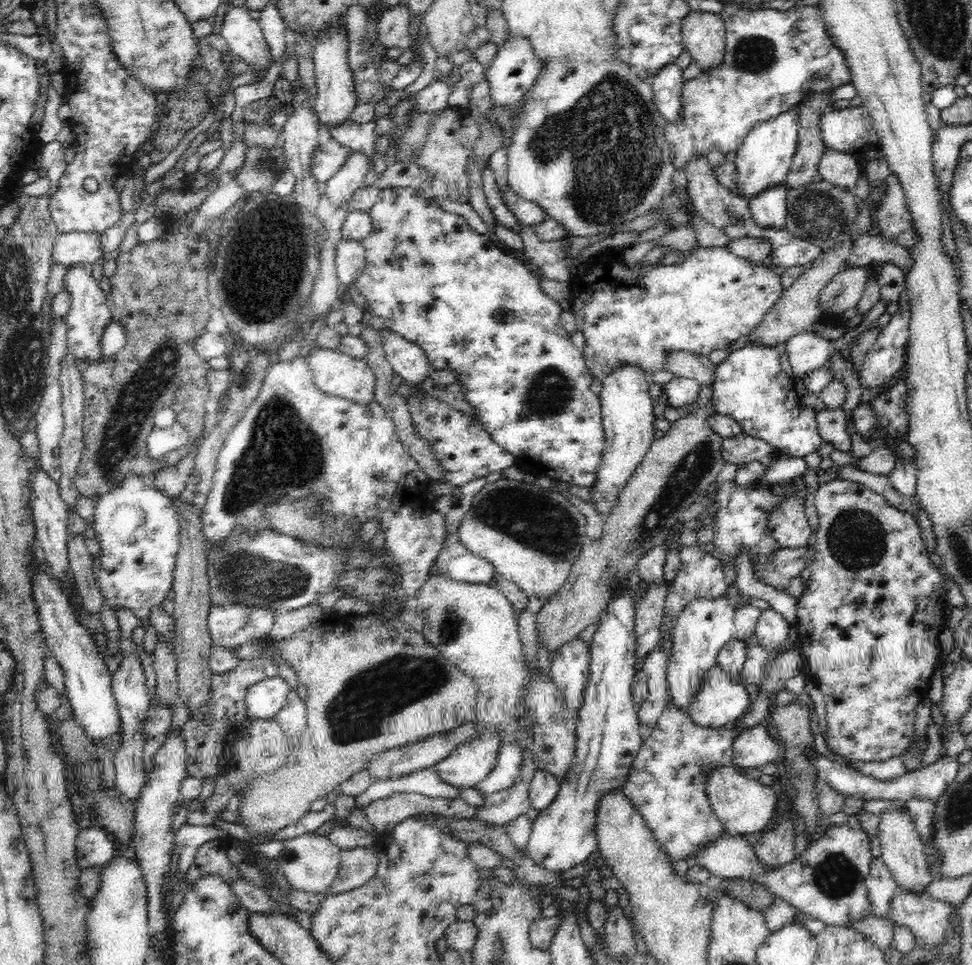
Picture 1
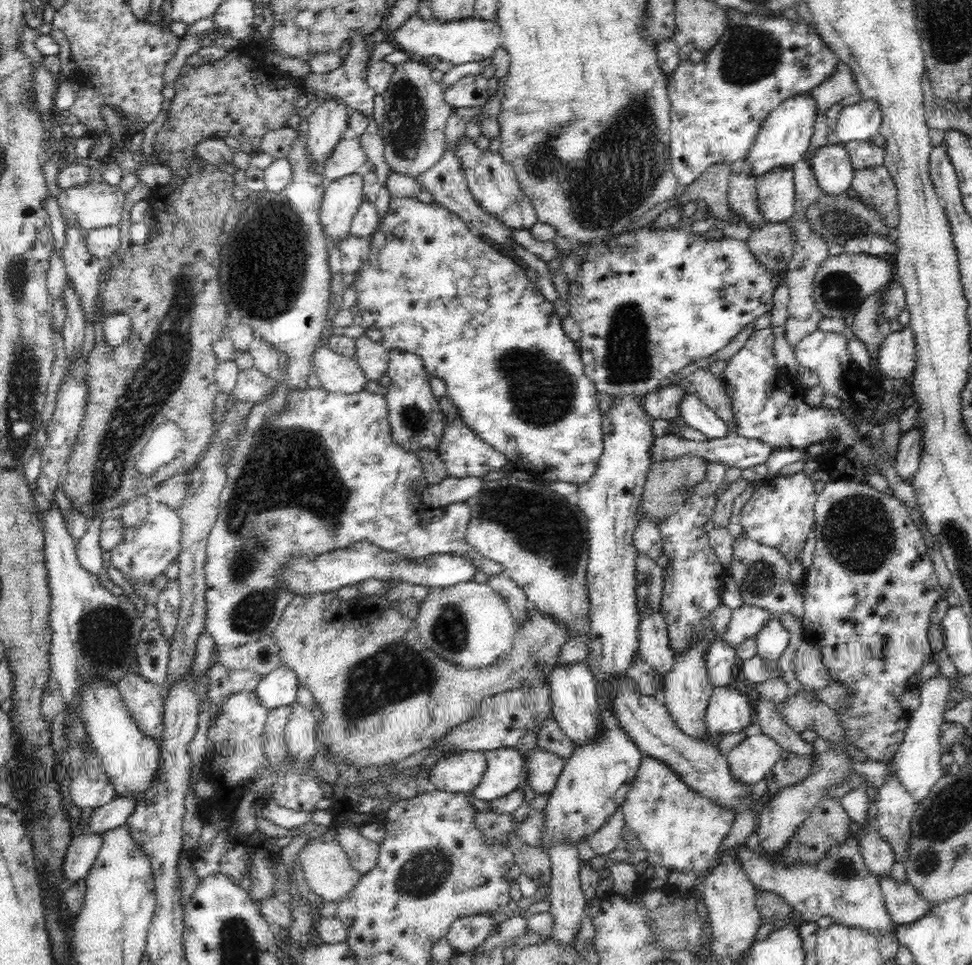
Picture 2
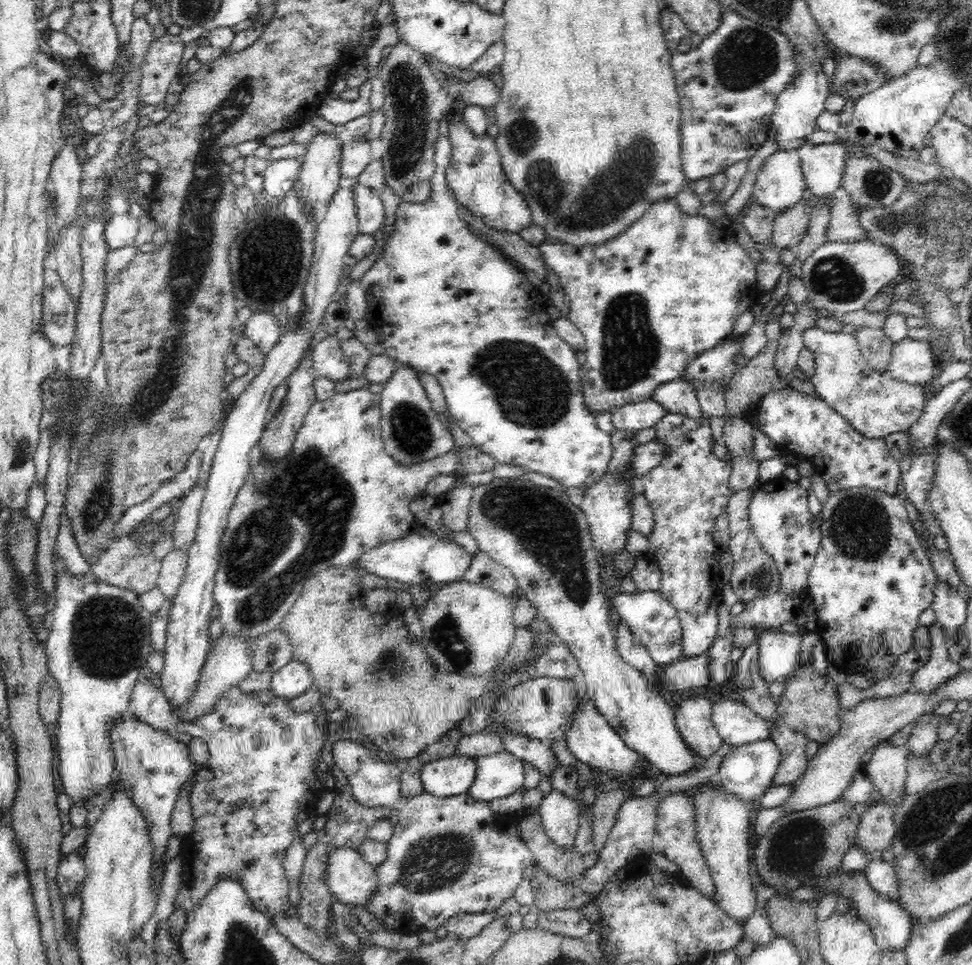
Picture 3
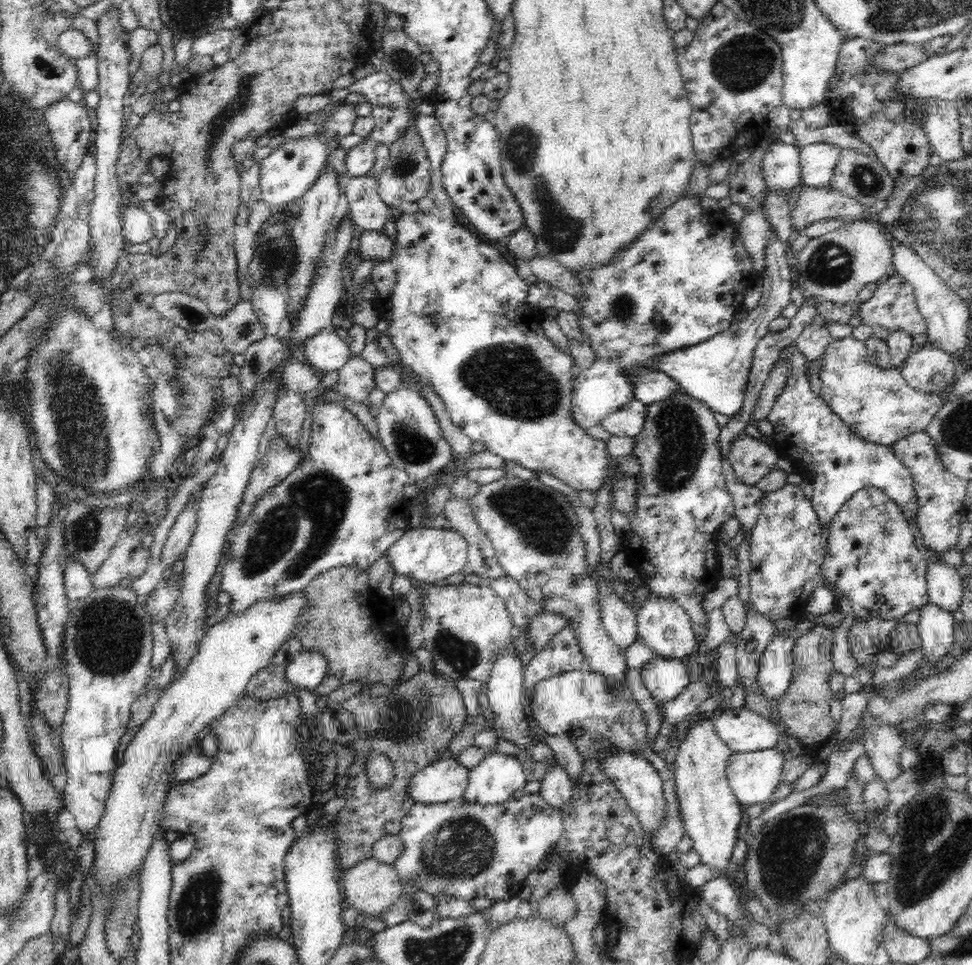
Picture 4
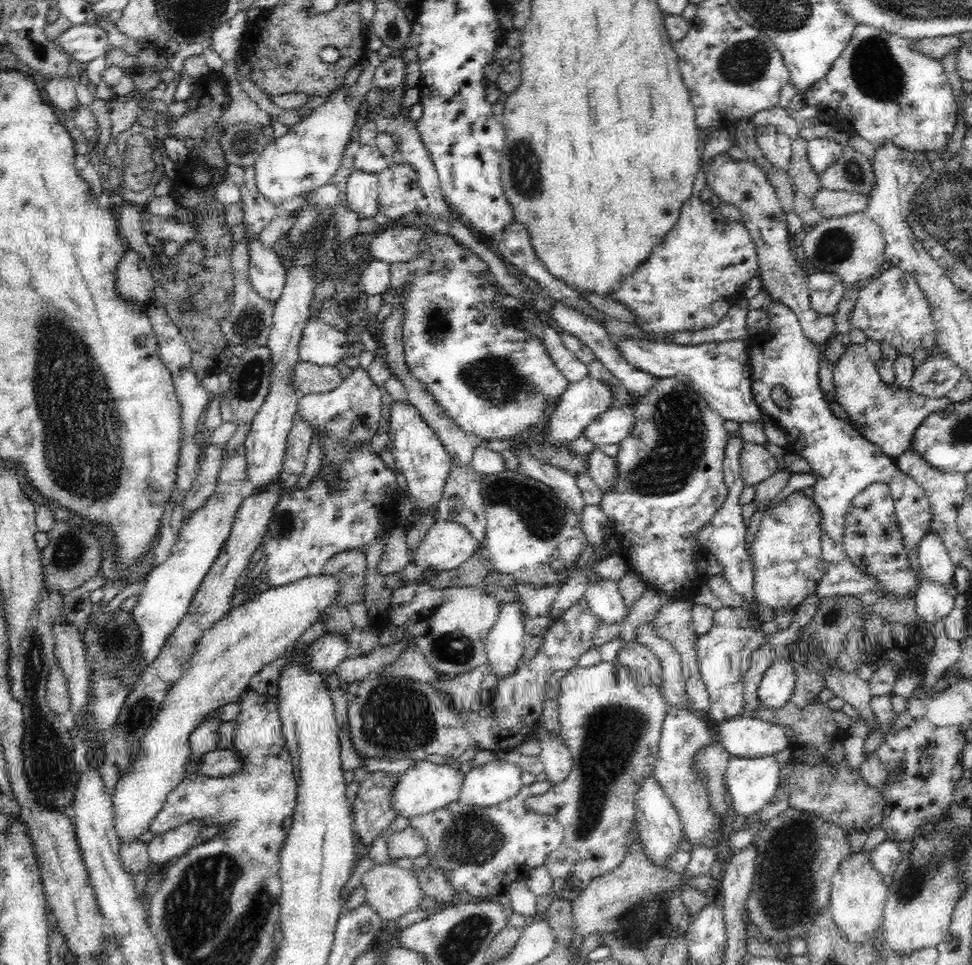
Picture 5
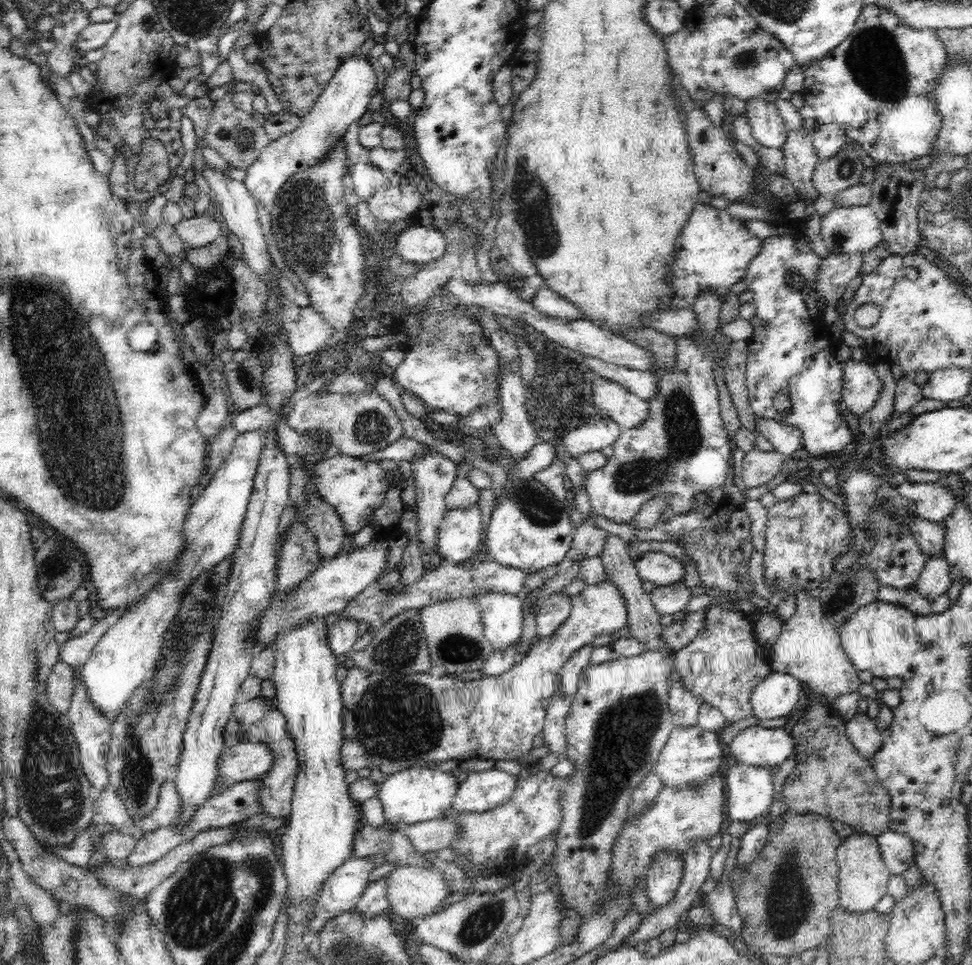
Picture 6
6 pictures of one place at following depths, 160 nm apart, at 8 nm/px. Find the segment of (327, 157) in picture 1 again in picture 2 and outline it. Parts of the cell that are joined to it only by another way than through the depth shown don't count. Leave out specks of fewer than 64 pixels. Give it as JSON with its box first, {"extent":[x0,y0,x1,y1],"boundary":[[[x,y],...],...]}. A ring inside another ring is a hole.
{"extent":[320,138,367,181],"boundary":[[[358,138],[354,140],[343,139],[332,152],[332,155],[326,158],[325,164],[320,168],[320,173],[324,178],[330,179],[330,181],[336,181],[346,177],[350,174],[361,172],[367,161],[367,155],[361,146],[361,141]]]}

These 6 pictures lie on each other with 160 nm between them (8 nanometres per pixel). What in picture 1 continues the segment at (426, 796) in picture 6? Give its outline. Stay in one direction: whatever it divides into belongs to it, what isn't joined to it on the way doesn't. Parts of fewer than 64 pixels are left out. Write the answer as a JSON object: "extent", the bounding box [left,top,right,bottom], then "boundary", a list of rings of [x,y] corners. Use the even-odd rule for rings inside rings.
{"extent":[433,736,502,788],"boundary":[[[486,736],[464,742],[433,767],[439,779],[456,788],[474,788],[492,772],[502,740]]]}

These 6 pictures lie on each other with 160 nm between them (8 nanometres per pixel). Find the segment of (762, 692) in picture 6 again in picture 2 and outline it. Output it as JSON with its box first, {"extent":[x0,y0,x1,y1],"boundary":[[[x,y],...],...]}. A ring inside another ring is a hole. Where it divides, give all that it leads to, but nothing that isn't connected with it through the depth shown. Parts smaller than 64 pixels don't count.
{"extent":[755,618,790,668],"boundary":[[[780,618],[771,620],[756,634],[755,641],[758,656],[768,661],[770,668],[775,668],[786,647],[790,642],[790,634],[783,628]]]}

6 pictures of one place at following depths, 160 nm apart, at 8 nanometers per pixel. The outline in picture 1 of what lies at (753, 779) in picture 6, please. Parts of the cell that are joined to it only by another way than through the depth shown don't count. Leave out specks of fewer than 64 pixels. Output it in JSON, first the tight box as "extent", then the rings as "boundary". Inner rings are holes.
{"extent":[732,724,780,768],"boundary":[[[760,724],[739,734],[733,740],[732,762],[739,768],[755,768],[776,760],[780,746],[767,731],[766,724]]]}

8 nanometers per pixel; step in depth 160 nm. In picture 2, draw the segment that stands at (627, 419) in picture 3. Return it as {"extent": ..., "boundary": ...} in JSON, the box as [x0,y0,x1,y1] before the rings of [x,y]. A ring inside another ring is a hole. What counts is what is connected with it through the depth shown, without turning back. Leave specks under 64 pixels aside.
{"extent":[643,385,690,420],"boundary":[[[670,385],[643,395],[645,413],[652,419],[675,420],[679,416],[679,402],[690,389]]]}

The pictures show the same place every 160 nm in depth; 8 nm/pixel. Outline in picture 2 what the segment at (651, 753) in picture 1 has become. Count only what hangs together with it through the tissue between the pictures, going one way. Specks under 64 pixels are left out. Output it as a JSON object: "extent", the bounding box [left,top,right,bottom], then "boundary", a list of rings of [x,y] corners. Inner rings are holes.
{"extent":[621,756,735,876],"boundary":[[[643,756],[636,778],[621,807],[625,824],[638,835],[641,847],[647,852],[650,865],[678,872],[693,872],[696,876],[706,874],[711,867],[722,840],[732,828],[735,817],[732,811],[722,809],[712,799],[692,790],[667,764],[651,756]]]}

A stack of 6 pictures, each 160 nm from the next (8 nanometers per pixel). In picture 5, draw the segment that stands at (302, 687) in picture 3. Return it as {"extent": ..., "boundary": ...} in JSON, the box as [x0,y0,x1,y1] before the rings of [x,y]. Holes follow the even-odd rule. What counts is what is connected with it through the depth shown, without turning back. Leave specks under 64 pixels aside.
{"extent":[307,634,349,675],"boundary":[[[327,634],[311,642],[307,653],[309,668],[322,675],[330,675],[345,660],[348,659],[349,643],[341,634]]]}

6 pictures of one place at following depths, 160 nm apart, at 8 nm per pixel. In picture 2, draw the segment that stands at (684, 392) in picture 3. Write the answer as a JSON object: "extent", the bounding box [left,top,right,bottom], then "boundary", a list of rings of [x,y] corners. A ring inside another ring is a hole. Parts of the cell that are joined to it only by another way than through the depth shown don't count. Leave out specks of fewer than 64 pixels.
{"extent":[679,390,729,439],"boundary":[[[692,390],[684,393],[679,402],[679,416],[688,426],[700,430],[708,439],[724,438],[729,434],[729,426],[716,416],[716,413],[704,404]]]}

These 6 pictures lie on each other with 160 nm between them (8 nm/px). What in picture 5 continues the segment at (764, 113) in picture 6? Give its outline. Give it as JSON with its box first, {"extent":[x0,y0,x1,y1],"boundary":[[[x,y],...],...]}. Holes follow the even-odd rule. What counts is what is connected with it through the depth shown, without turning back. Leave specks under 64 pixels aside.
{"extent":[756,125,793,172],"boundary":[[[764,125],[764,128],[757,128],[756,143],[771,166],[788,172],[792,157],[793,139],[791,137],[775,132],[770,125],[768,128]]]}

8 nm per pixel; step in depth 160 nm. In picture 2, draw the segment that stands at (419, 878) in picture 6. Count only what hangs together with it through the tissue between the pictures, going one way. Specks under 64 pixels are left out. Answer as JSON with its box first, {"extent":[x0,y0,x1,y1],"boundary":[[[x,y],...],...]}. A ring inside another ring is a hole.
{"extent":[295,837,363,901],"boundary":[[[332,837],[306,844],[295,858],[299,858],[299,865],[302,866],[308,888],[312,893],[321,896],[324,901],[344,900],[363,877],[351,866],[342,845]]]}

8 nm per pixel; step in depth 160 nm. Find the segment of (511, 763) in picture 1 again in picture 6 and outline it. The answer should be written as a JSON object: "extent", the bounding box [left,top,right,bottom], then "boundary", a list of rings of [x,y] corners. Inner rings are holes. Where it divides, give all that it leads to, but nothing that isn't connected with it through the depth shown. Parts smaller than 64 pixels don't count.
{"extent":[451,765,519,814],"boundary":[[[491,765],[482,771],[471,771],[467,778],[459,783],[451,808],[460,814],[482,814],[495,809],[512,796],[518,780],[519,777]]]}

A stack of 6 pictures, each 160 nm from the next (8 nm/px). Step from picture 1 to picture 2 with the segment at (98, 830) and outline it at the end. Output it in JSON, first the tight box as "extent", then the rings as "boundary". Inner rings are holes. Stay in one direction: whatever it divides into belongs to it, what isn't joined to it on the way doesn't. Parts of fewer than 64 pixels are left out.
{"extent":[62,833,101,884],"boundary":[[[84,833],[72,839],[71,845],[66,849],[62,866],[66,884],[78,882],[80,878],[88,876],[101,844],[100,834]]]}

